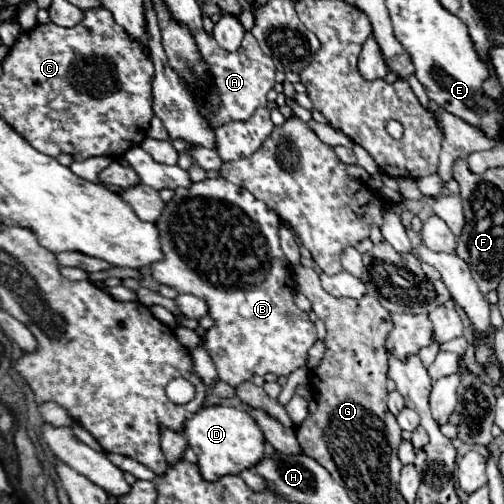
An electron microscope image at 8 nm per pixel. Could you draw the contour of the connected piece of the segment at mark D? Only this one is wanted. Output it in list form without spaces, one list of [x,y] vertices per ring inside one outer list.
[[[202,406],[186,420],[184,438],[198,456],[198,468],[204,480],[216,480],[220,474],[240,474],[264,458],[264,434],[260,434],[260,428],[246,410],[234,406]]]

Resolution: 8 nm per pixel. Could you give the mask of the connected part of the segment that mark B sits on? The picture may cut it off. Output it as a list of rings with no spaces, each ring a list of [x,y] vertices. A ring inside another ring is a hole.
[[[218,176],[218,178],[206,178],[202,182],[196,182],[192,184],[190,188],[176,188],[174,190],[174,198],[166,204],[162,216],[156,220],[156,228],[160,232],[160,244],[162,244],[162,252],[164,252],[164,258],[160,262],[154,262],[150,266],[152,270],[152,278],[158,282],[158,284],[164,284],[164,286],[170,286],[174,288],[176,292],[188,292],[188,294],[194,294],[198,298],[202,298],[206,304],[208,304],[208,316],[212,318],[214,326],[210,330],[206,330],[206,334],[202,336],[202,348],[210,354],[210,358],[214,360],[214,366],[218,370],[218,378],[228,382],[230,386],[238,386],[240,382],[244,380],[251,380],[252,374],[258,374],[258,376],[264,376],[268,372],[276,374],[276,376],[288,376],[292,370],[296,368],[302,368],[306,366],[306,354],[310,350],[310,346],[316,342],[316,328],[312,324],[312,320],[308,318],[306,312],[302,312],[296,304],[294,304],[294,294],[296,294],[296,282],[292,278],[292,266],[290,262],[286,260],[282,248],[280,248],[280,240],[278,240],[278,228],[280,228],[280,220],[278,216],[258,198],[254,198],[252,192],[248,192],[246,188],[240,188],[232,182],[228,182],[226,178]]]

